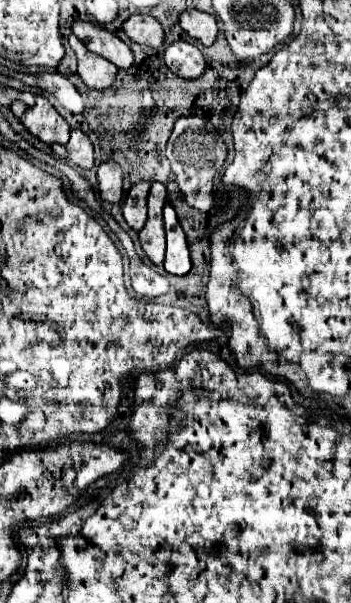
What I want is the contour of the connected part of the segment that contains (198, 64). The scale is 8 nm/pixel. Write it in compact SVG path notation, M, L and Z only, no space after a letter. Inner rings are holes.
M176 41L176 43L166 45L162 59L170 71L186 79L194 79L202 75L206 67L204 55L200 53L200 49L188 41Z

